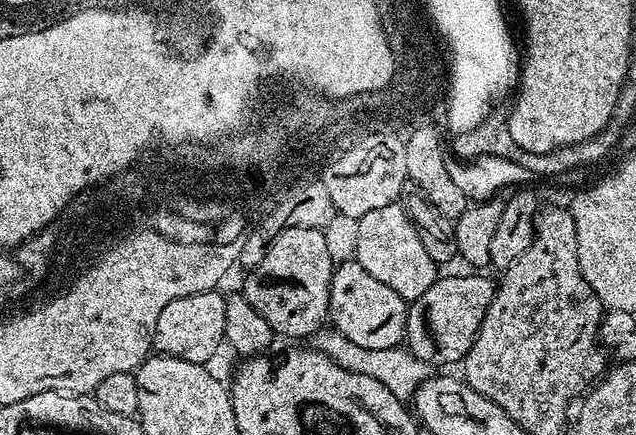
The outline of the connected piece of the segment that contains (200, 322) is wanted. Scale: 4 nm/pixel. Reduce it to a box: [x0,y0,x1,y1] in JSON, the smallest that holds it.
[153,289,226,364]

